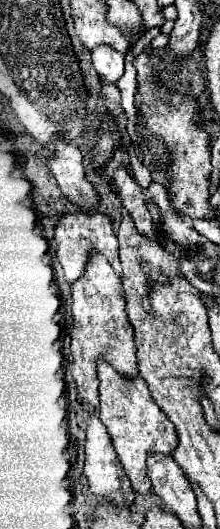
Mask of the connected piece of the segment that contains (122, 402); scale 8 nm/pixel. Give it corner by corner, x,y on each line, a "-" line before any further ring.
105,360
97,362
97,370
99,370
99,380
101,380
101,384
99,384
99,394
101,394
99,418
109,430
115,452
119,454
119,460
125,468
125,474
131,480
131,486
141,494
149,494
151,482
145,474
147,454
149,452
171,454
177,444
175,426
163,416
163,412
159,412
159,406
151,400
147,384
141,376
135,376
135,378
121,376

